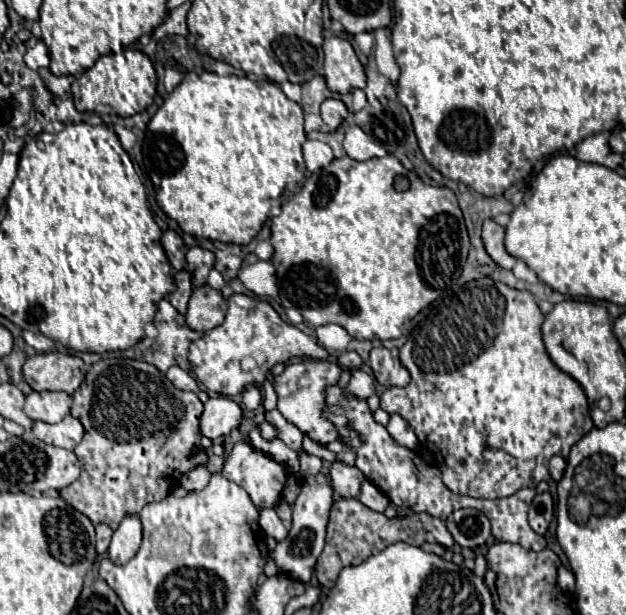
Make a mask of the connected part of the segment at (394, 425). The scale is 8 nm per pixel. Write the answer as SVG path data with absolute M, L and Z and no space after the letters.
M390 414L390 420L388 420L386 430L390 432L390 436L392 436L400 446L406 446L406 448L418 448L416 434L412 432L412 428L408 426L408 422L406 422L400 414Z

